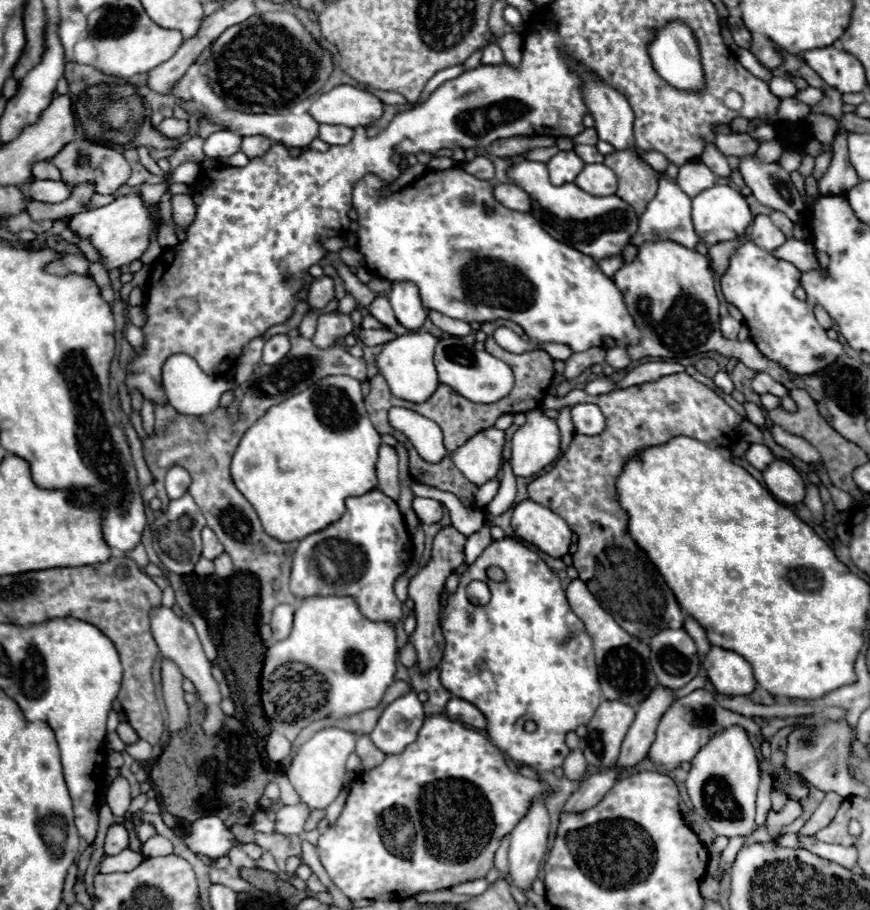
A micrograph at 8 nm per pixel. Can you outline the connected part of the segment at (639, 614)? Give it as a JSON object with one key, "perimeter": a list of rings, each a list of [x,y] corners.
{"perimeter":[[[676,373],[676,375],[660,377],[658,381],[634,385],[628,389],[614,389],[610,393],[596,395],[596,397],[588,395],[582,389],[572,389],[566,397],[546,395],[542,399],[540,407],[542,409],[562,409],[566,405],[572,407],[576,403],[598,405],[606,417],[606,429],[594,437],[574,435],[568,451],[562,453],[562,457],[556,461],[556,465],[548,473],[540,475],[538,479],[534,479],[528,485],[528,497],[532,501],[548,507],[550,511],[560,515],[568,523],[568,527],[578,535],[578,541],[580,541],[578,551],[572,555],[574,567],[578,569],[580,579],[586,583],[590,593],[600,601],[600,605],[606,611],[610,611],[614,621],[628,635],[634,635],[636,639],[650,643],[652,635],[656,635],[660,629],[680,629],[684,625],[686,615],[680,609],[674,593],[670,591],[670,587],[666,585],[662,575],[658,573],[658,569],[646,557],[646,553],[630,539],[628,515],[624,513],[624,509],[616,501],[616,489],[614,489],[616,477],[620,475],[626,459],[638,455],[642,449],[646,449],[650,445],[662,445],[668,439],[678,437],[678,435],[690,435],[692,439],[698,439],[698,441],[708,443],[712,447],[728,447],[730,443],[734,443],[738,439],[736,427],[742,421],[742,417],[714,389],[706,387],[704,383],[698,383],[688,373]]]}

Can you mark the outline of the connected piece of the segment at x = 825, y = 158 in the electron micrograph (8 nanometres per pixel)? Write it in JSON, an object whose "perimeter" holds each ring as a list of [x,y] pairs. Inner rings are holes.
{"perimeter":[[[824,147],[824,153],[816,157],[816,167],[814,167],[814,173],[812,173],[812,177],[814,177],[816,181],[826,173],[826,169],[828,169],[828,165],[830,165],[830,157],[832,157],[832,151],[828,151],[826,147]]]}

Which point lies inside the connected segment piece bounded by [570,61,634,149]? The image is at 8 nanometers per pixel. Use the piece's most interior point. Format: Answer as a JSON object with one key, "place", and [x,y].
{"place":[613,116]}

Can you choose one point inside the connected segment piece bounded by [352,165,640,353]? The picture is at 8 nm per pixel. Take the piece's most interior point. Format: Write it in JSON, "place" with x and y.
{"place":[457,255]}

